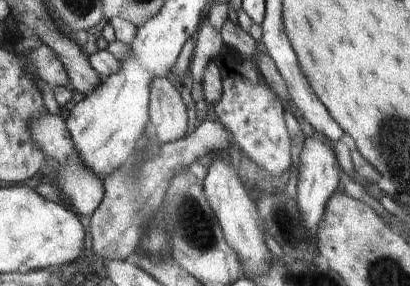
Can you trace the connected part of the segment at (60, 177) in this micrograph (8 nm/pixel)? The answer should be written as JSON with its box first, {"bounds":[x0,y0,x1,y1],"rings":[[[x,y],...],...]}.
{"bounds":[30,112,103,216],"rings":[[[48,112],[47,115],[42,115],[33,120],[30,124],[30,131],[34,143],[41,149],[46,159],[58,164],[56,172],[53,174],[55,184],[73,202],[73,206],[77,208],[76,210],[79,210],[79,214],[91,216],[103,200],[103,179],[80,161],[80,155],[74,149],[71,135],[66,127],[66,121],[61,116],[51,115]]]}

